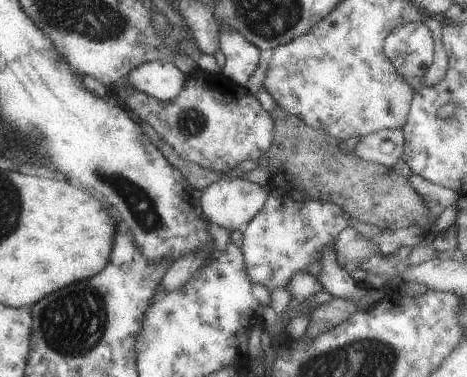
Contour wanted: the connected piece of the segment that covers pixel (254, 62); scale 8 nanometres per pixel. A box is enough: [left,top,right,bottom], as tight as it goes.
[219,26,262,86]

